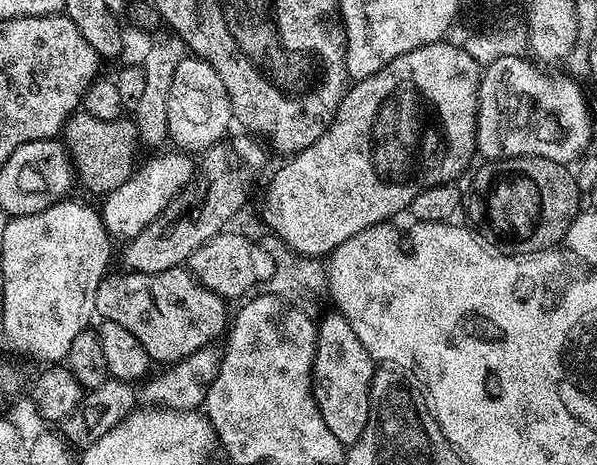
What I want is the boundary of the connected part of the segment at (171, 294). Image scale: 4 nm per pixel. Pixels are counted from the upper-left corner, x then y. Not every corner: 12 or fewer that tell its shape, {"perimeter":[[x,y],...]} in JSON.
{"perimeter":[[185,266],[107,274],[95,316],[179,363],[227,330]]}

